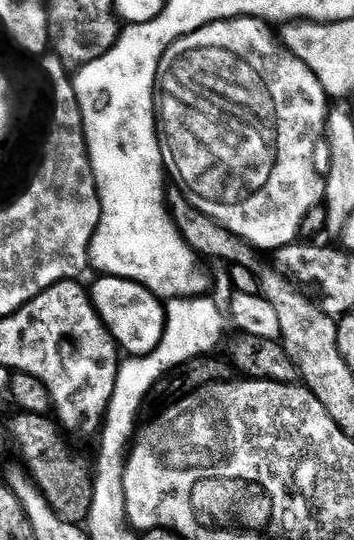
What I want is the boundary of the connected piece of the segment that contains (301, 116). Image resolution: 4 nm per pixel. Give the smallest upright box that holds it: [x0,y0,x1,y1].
[155,18,331,252]

